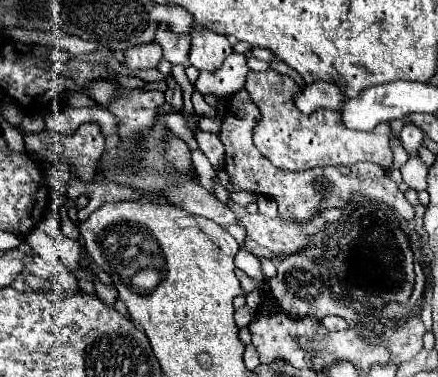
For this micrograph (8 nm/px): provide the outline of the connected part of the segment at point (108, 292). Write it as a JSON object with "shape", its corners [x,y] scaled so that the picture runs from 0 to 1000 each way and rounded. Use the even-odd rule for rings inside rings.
{"shape":[[[224,735],[212,745],[224,788],[240,804],[244,814],[260,814],[269,777],[253,756],[237,756]]]}

